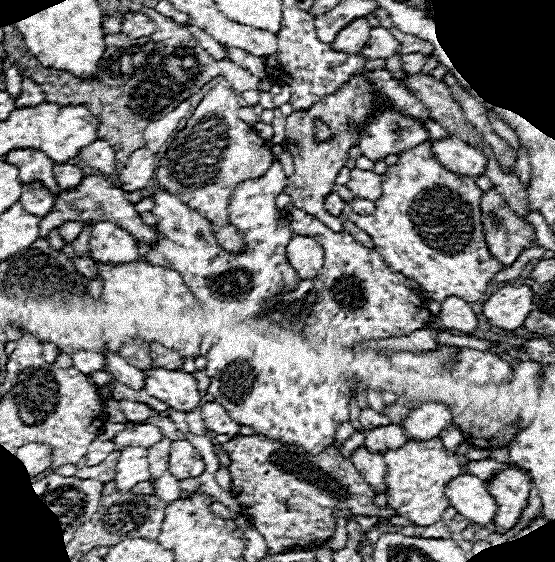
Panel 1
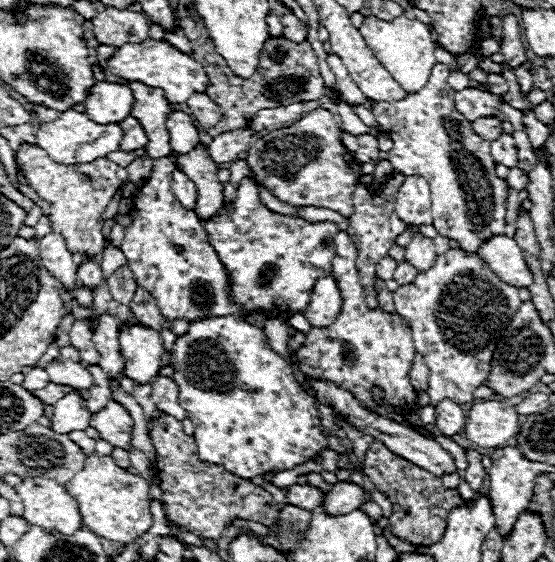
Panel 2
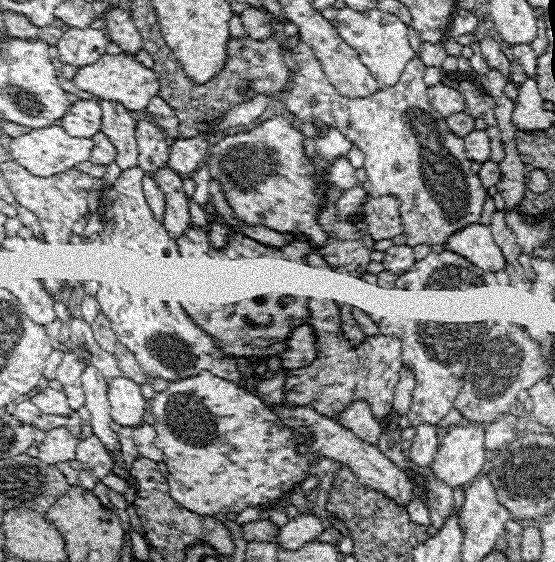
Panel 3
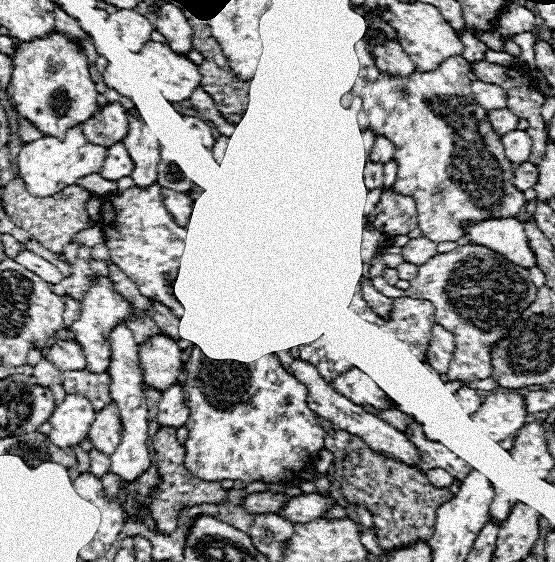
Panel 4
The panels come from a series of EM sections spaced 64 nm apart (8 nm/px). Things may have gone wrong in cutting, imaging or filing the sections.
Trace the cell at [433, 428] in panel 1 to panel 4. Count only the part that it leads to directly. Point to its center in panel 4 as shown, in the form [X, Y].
[304, 508]

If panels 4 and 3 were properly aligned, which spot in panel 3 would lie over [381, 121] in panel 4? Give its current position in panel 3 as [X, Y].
[350, 134]

